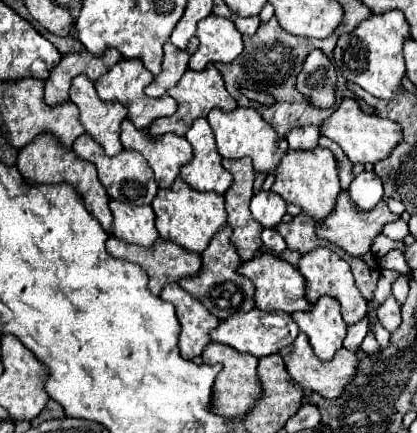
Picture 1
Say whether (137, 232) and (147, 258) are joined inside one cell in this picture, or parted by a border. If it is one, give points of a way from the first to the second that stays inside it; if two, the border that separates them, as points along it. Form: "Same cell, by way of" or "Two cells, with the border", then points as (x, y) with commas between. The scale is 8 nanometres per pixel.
Two cells, with the border (113, 236), (117, 237), (119, 241), (128, 243), (130, 246), (139, 246), (144, 248), (152, 247), (153, 243), (156, 243), (157, 239), (160, 238)

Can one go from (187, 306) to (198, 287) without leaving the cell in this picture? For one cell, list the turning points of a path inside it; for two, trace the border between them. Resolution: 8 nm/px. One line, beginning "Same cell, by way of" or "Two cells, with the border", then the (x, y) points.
Two cells, with the border (179, 282), (179, 285), (187, 293), (190, 293), (198, 302), (205, 305), (213, 315), (217, 315), (222, 320)

